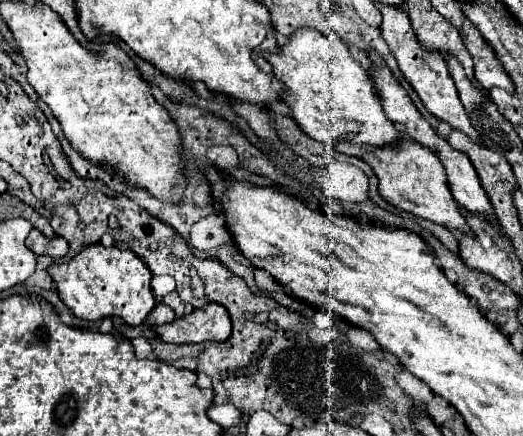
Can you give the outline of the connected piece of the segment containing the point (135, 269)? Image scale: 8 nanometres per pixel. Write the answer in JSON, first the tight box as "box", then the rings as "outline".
{"box":[50,245,156,325],"outline":[[[90,245],[66,265],[50,265],[50,277],[56,281],[58,295],[62,303],[78,317],[86,321],[100,321],[104,317],[122,317],[128,325],[140,325],[146,315],[156,307],[156,299],[150,287],[150,271],[148,267],[130,251],[122,251],[118,247],[102,247]]]}

